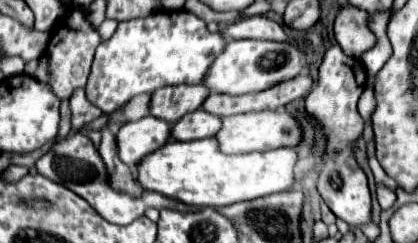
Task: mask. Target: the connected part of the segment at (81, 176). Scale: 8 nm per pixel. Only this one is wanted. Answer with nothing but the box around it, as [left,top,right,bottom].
[36,134,200,224]

